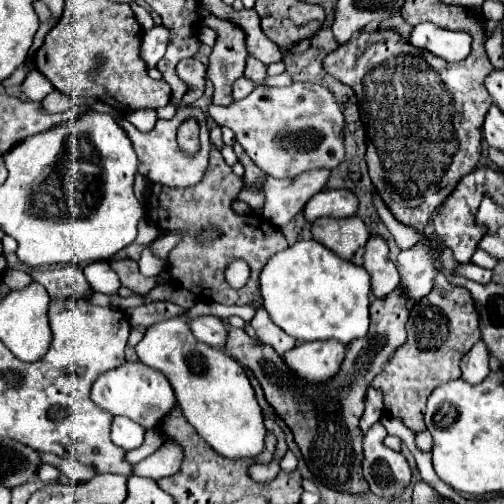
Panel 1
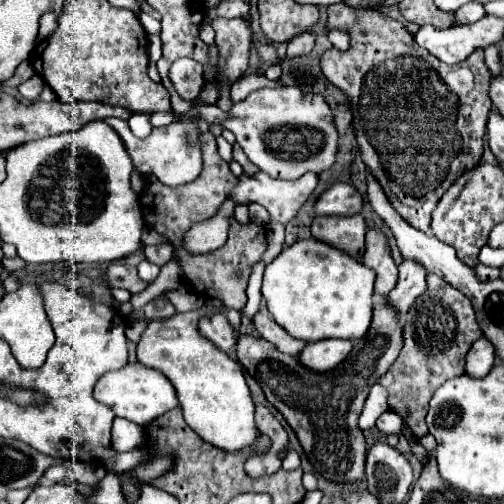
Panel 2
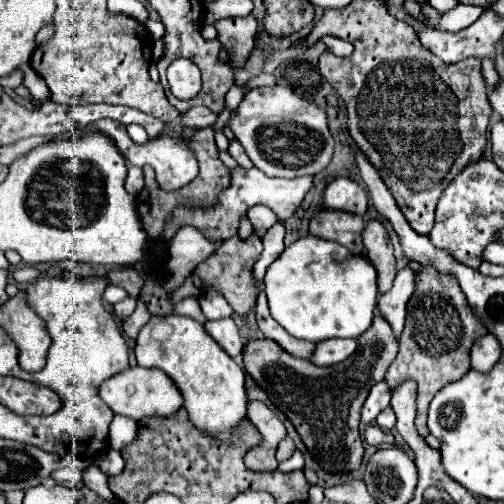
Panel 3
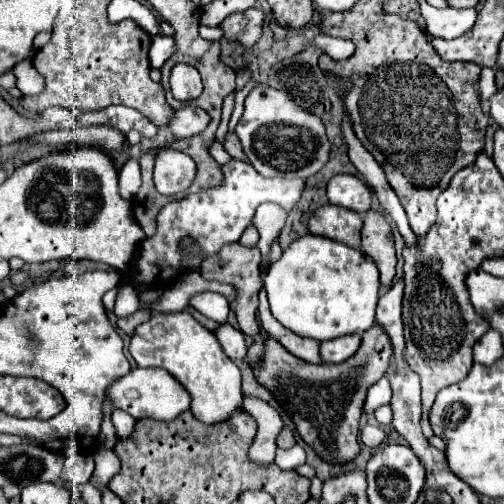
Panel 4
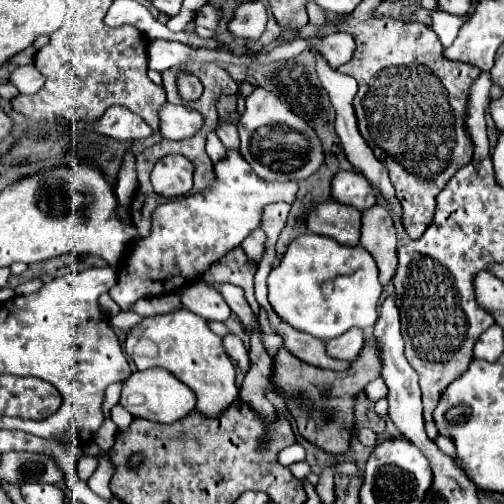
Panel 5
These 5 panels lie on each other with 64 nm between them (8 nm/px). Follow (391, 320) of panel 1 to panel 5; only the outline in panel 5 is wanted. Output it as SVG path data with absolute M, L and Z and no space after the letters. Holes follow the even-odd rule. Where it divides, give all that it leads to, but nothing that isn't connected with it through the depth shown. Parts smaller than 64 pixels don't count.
M368 336L360 356L354 362L350 362L350 368L344 372L310 366L298 360L296 356L292 356L286 348L280 348L272 356L272 364L274 368L272 368L270 380L276 392L284 398L290 414L294 416L300 436L332 456L348 454L352 430L356 426L354 404L358 400L358 394L362 394L372 380L380 378L380 372L382 372L380 346L374 340L374 336Z

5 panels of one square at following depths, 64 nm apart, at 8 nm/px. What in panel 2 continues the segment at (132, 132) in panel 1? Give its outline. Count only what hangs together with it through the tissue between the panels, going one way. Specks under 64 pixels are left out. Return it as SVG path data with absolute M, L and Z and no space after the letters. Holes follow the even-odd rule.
M114 118L118 124L112 124L112 128L120 134L120 138L124 140L134 168L140 174L154 174L162 184L166 186L180 186L180 184L188 184L194 182L200 172L202 172L202 144L200 144L200 126L198 126L198 118L182 118L176 120L168 126L162 128L154 128L150 132L150 136L146 138L136 138L128 126L126 120L122 118ZM188 134L188 138L186 138ZM188 140L192 140L192 144L188 144Z

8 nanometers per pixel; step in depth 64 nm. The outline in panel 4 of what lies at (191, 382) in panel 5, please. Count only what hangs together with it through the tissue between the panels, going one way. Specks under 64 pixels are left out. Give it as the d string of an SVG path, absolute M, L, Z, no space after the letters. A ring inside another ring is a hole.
M188 312L176 314L152 314L152 318L136 328L130 342L130 354L140 368L158 366L168 370L190 394L190 410L202 424L220 424L230 420L234 412L242 410L242 372L224 354L216 336L198 324ZM160 324L166 334L154 336L152 328Z

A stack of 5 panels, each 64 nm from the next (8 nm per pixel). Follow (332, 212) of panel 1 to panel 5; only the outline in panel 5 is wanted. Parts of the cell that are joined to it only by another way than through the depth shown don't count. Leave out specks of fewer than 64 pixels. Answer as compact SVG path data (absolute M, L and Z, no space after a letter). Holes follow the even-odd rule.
M342 170L332 178L332 192L330 198L362 210L368 210L376 204L376 190L368 184L362 174Z

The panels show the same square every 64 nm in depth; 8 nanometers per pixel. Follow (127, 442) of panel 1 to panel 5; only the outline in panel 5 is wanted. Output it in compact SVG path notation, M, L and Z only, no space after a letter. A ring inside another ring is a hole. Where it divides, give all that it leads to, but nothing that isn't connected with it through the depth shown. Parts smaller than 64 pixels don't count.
M116 404L114 408L112 408L112 420L114 420L114 424L118 426L118 430L126 430L130 424L132 424L132 416L130 416L130 412L126 412L120 404Z

